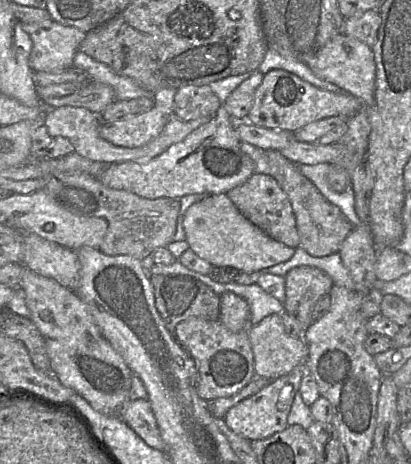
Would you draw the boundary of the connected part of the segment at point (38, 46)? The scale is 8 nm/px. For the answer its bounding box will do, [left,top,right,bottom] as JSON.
[23,18,86,72]

